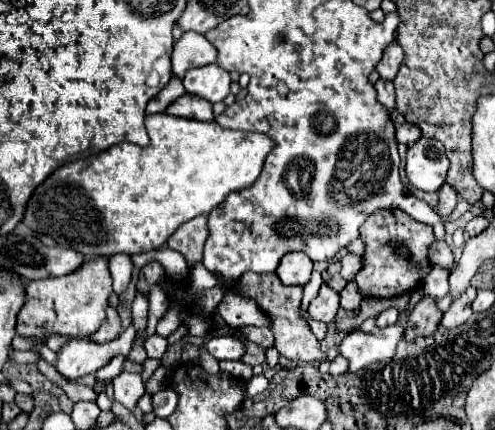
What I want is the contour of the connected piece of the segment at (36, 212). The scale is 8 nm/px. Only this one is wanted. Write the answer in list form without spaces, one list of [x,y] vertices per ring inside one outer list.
[[[167,113],[147,115],[145,127],[149,129],[151,139],[151,145],[145,149],[133,143],[117,143],[107,151],[55,169],[33,191],[21,223],[27,225],[33,235],[51,235],[57,243],[73,247],[85,259],[111,257],[117,253],[147,253],[159,249],[185,221],[197,215],[209,215],[209,211],[215,209],[231,191],[251,187],[263,169],[267,153],[275,145],[265,135],[253,135],[251,141],[249,133],[225,131],[215,121],[199,123]]]

